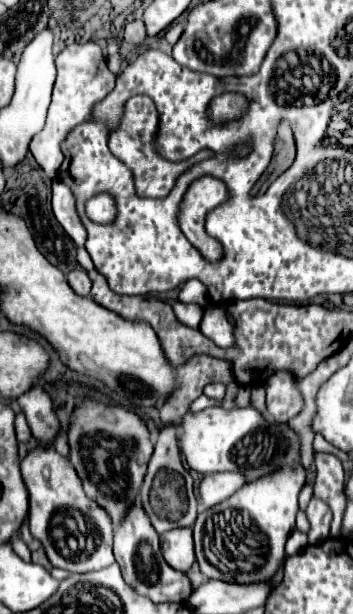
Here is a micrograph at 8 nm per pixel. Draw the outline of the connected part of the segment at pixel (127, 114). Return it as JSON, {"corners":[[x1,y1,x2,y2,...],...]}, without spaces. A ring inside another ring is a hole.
{"corners":[[134,96,132,100,128,100,128,104,124,108,124,120,120,122,120,128,110,134,110,150,112,150,112,154,118,160,122,160,128,168,134,170,136,192,140,196,148,196,148,198,164,198,164,196,168,196,170,190,174,188,178,176,182,176,194,164,198,164,202,160,208,160,208,158,214,158,212,150,198,152,192,160,184,160,180,164,172,164,172,162,156,156,156,152,152,148,152,136,156,136,156,124,158,124,158,112,156,112,156,106,154,106,152,98,150,96]]}

